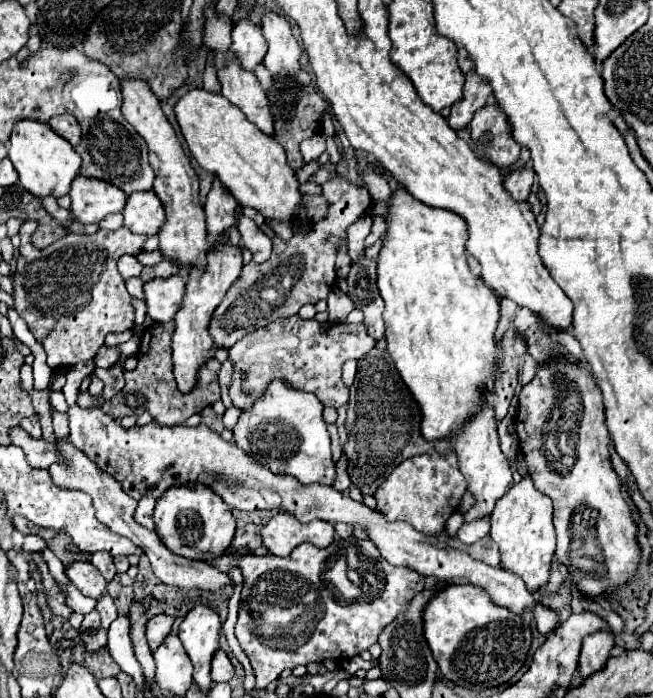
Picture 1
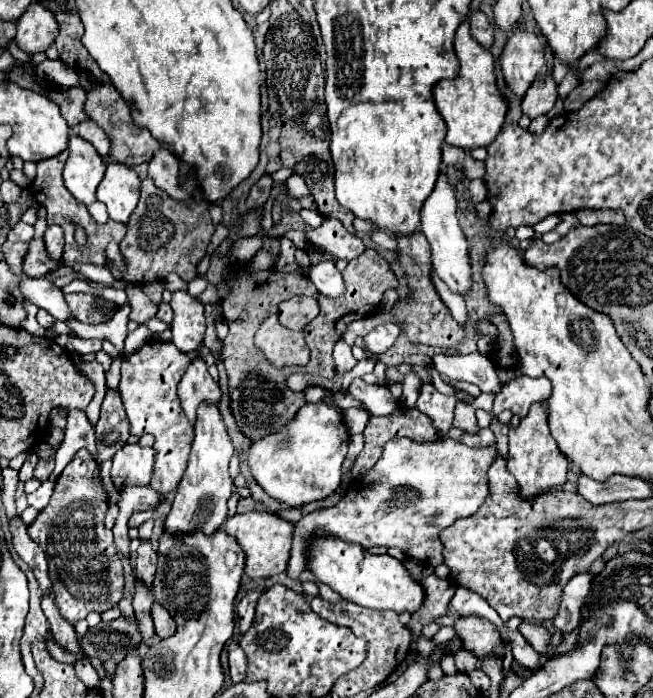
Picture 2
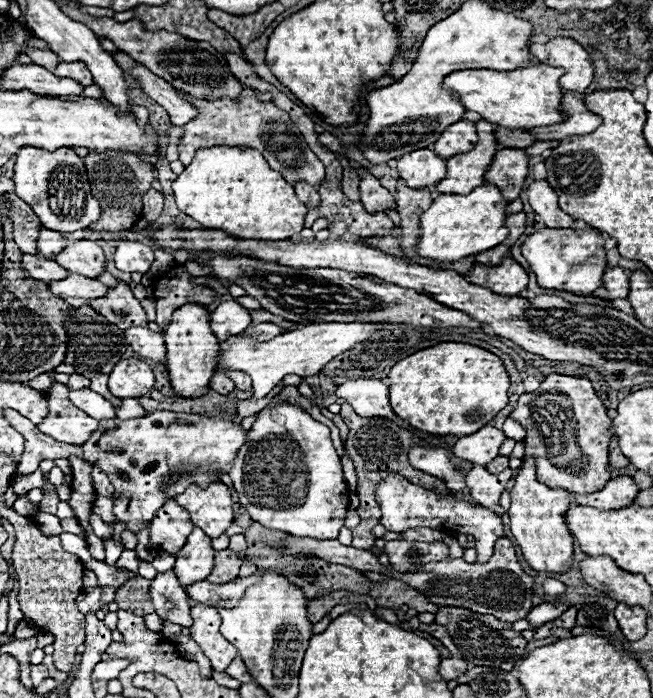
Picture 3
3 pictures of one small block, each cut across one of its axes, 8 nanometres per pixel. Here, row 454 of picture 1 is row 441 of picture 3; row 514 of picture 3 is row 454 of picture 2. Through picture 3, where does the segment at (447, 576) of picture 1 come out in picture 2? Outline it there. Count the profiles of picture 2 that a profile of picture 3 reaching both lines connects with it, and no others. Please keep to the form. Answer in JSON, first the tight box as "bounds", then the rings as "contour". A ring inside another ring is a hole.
{"bounds":[112,444,154,490],"contour":[[[126,444],[114,454],[112,482],[118,490],[128,486],[146,486],[152,478],[154,448],[142,448],[140,444]]]}

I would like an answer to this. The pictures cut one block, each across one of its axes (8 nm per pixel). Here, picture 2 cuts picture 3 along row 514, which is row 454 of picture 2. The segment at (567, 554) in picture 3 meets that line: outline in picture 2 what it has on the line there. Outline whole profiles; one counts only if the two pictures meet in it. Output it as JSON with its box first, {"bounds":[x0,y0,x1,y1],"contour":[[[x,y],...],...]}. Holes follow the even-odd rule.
{"bounds":[508,402,568,498],"contour":[[[536,402],[530,412],[520,420],[516,428],[510,428],[510,454],[508,454],[508,470],[518,480],[520,492],[524,498],[532,498],[534,494],[546,492],[550,486],[560,486],[568,476],[568,458],[558,450],[554,438],[550,438],[550,430],[546,426],[548,414],[544,402]]]}

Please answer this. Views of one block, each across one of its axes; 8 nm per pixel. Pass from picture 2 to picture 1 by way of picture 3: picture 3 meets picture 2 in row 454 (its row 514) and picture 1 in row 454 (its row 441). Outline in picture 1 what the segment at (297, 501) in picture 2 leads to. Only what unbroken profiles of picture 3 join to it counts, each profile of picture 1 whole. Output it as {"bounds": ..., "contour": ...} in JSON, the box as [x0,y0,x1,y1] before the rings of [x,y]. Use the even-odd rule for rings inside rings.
{"bounds":[234,380,334,486],"contour":[[[274,380],[266,394],[258,398],[250,410],[240,414],[240,420],[234,426],[234,442],[246,454],[274,470],[274,474],[290,474],[302,484],[316,482],[330,486],[334,482],[334,460],[330,436],[322,418],[322,404],[310,392],[296,392]]]}

